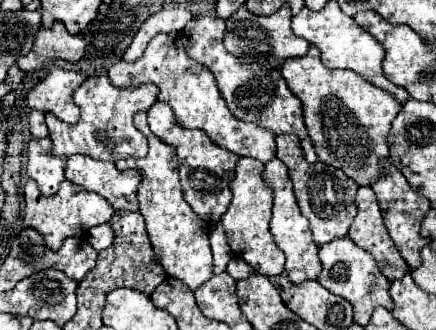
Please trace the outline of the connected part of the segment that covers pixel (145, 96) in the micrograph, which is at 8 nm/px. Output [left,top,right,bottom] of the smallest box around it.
[47,77,159,161]

